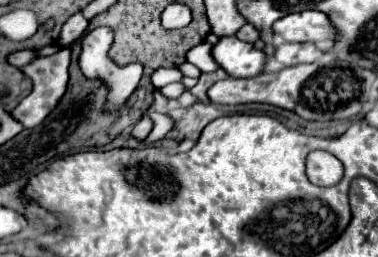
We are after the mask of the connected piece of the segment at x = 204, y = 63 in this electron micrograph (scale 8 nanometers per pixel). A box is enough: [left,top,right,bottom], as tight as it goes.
[186,42,218,72]

